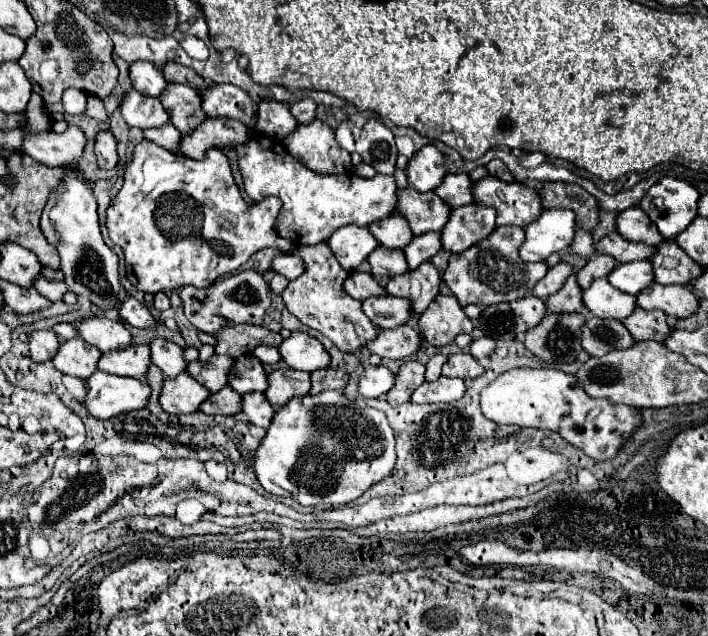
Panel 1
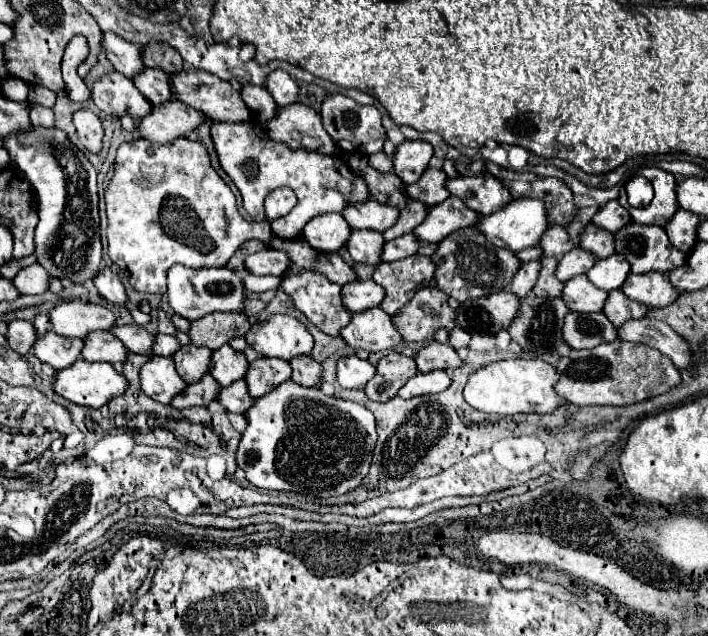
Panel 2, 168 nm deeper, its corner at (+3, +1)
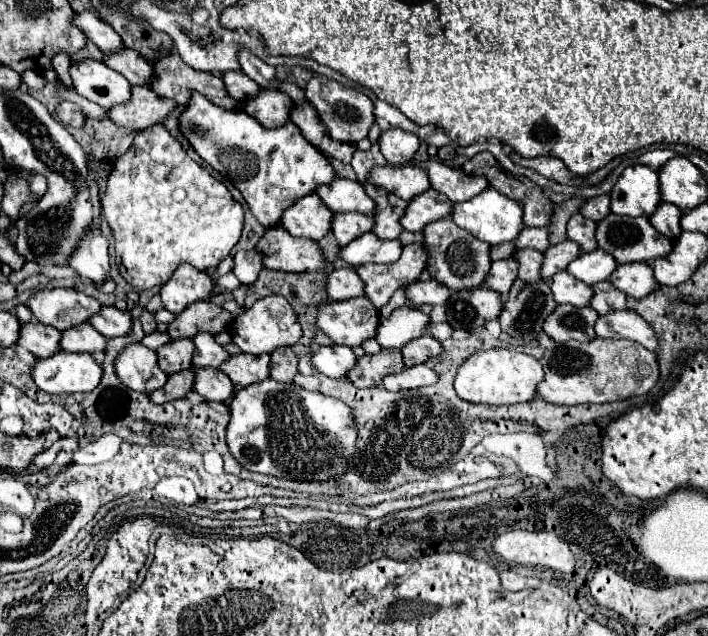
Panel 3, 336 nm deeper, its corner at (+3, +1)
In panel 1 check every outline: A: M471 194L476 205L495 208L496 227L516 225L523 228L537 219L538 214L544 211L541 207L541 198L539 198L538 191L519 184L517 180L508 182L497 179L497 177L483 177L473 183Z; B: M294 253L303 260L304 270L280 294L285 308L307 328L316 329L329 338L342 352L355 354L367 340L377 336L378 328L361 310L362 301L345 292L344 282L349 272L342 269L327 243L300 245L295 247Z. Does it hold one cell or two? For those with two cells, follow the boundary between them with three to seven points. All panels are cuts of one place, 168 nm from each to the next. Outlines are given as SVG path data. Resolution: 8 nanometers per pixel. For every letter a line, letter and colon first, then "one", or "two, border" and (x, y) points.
A: one
B: one

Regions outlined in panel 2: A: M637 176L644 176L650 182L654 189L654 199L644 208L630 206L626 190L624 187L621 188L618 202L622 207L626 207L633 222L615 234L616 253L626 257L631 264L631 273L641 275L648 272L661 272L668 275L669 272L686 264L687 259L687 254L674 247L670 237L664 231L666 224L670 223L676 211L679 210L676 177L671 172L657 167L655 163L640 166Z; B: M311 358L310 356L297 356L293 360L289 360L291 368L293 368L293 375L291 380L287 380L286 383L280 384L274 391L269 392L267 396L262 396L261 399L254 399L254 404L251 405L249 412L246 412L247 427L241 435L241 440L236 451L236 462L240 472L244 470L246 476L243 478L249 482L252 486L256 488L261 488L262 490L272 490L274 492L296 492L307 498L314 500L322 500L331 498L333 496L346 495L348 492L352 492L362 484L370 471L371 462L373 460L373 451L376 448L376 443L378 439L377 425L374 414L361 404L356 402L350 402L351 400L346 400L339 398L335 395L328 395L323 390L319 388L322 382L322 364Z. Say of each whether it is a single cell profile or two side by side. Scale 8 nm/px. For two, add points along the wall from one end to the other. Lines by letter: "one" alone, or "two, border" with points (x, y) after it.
A: two, border (633, 222), (646, 225), (655, 224), (663, 228)
B: two, border (291, 379), (304, 387), (318, 387)

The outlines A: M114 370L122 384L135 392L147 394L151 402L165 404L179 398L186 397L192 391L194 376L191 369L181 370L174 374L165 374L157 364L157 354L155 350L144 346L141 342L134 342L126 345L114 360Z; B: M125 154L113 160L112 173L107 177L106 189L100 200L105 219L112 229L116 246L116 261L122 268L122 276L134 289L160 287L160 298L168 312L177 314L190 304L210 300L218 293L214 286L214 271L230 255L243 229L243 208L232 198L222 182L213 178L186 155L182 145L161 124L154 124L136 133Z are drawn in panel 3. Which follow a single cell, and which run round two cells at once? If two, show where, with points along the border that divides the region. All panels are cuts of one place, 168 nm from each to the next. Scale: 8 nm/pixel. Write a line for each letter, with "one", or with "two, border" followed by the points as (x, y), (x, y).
A: two, border (168, 375), (160, 387), (153, 389), (147, 394)
B: two, border (212, 272), (201, 271), (185, 262), (160, 285)

